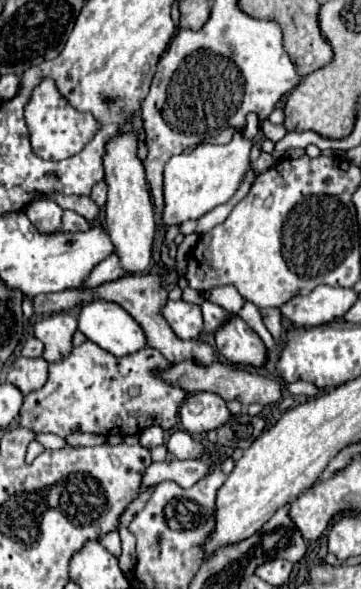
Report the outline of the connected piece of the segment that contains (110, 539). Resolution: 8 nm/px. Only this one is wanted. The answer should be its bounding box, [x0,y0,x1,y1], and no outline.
[98,531,122,557]

